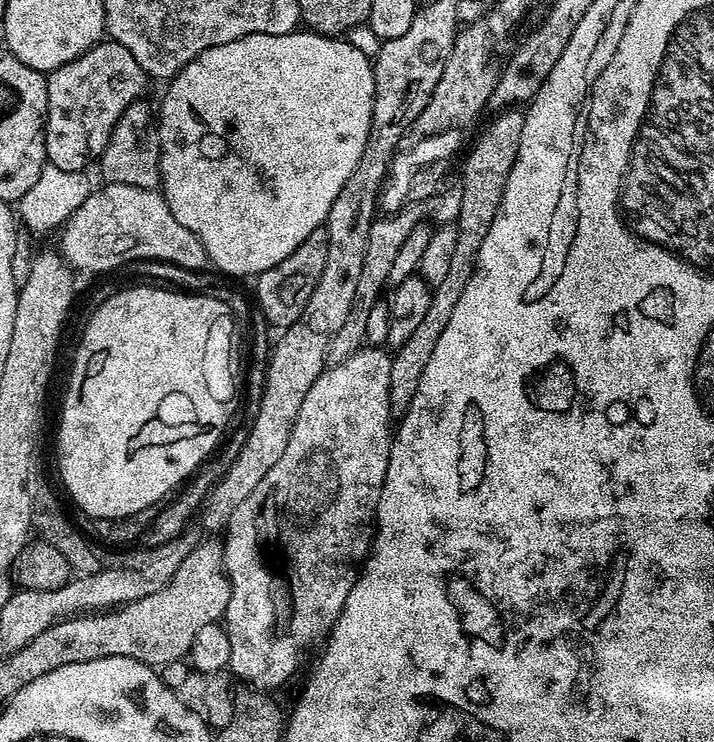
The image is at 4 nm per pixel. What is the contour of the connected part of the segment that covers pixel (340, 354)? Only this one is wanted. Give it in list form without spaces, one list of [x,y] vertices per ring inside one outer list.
[[[452,182],[452,185],[450,184],[437,192],[435,196],[408,202],[405,208],[398,209],[393,216],[381,215],[373,220],[370,226],[370,238],[366,242],[366,258],[362,262],[362,275],[358,278],[358,290],[354,290],[354,306],[350,306],[350,314],[346,318],[346,322],[342,322],[338,334],[334,334],[334,338],[330,338],[330,346],[326,346],[324,363],[327,367],[333,368],[346,362],[346,358],[350,358],[364,344],[366,317],[370,315],[372,307],[381,299],[380,291],[386,288],[390,266],[393,265],[394,258],[397,257],[398,250],[402,247],[402,242],[406,241],[414,226],[418,226],[424,221],[429,221],[436,226],[456,223],[458,210],[462,210],[462,190],[459,183]]]

